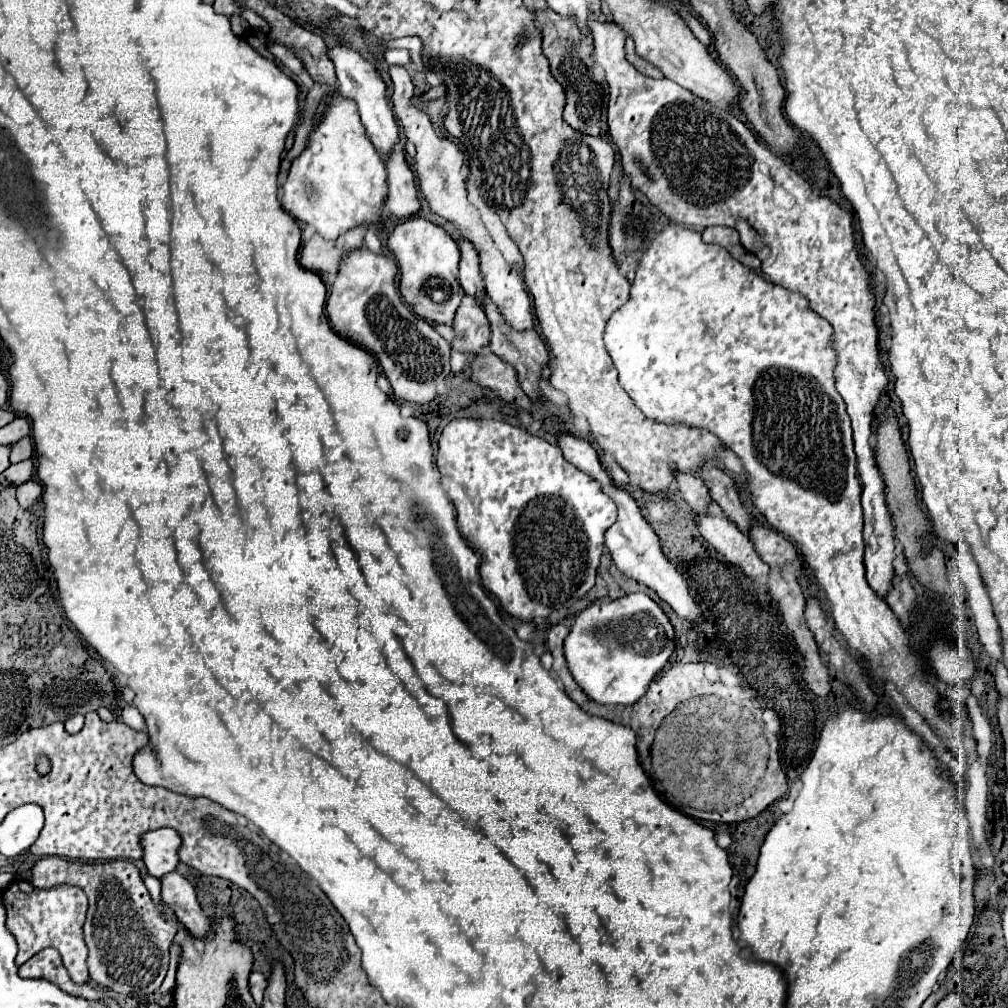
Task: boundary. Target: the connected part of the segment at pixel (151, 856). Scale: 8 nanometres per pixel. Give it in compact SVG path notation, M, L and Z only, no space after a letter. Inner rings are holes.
M170 827L142 835L144 863L148 867L148 873L160 879L166 873L174 871L176 865L180 863L180 859L178 859L180 845L182 845L182 839L180 839L178 831L174 831Z

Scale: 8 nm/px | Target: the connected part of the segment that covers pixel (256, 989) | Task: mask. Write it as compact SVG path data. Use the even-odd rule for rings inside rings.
M252 973L250 979L248 979L248 987L250 987L250 993L252 993L256 1005L260 1007L262 995L264 995L264 989L266 989L266 977L262 973Z

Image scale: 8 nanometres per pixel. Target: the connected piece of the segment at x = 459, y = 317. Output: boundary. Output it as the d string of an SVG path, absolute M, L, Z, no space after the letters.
M466 295L454 317L452 347L456 351L480 353L488 345L490 345L490 323L484 315L484 307L476 299L470 299Z

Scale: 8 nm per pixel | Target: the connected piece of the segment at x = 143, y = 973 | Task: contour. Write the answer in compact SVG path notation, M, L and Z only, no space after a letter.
M42 857L42 859L38 859L38 861L34 863L34 867L30 869L30 883L32 883L34 887L54 887L54 885L58 885L58 883L70 883L70 885L78 885L78 887L88 895L88 915L86 915L86 933L84 933L84 939L86 939L86 945L88 945L88 949L90 949L90 953L88 953L88 969L90 969L92 981L96 981L98 985L108 987L108 989L112 989L112 991L116 991L116 993L122 993L122 995L138 995L138 997L142 997L142 999L146 999L146 997L152 995L154 991L158 991L158 987L162 985L162 981L164 981L164 977L166 977L166 969L168 969L168 947L170 947L174 935L178 933L178 927L176 927L174 921L166 921L166 919L162 917L160 909L152 903L152 899L150 899L150 895L148 895L148 889L146 889L146 885L144 885L142 877L140 877L140 871L138 871L138 867L136 867L132 861L122 861L122 859L118 859L118 861L82 863L82 861L68 861L68 859L62 859L62 857Z

